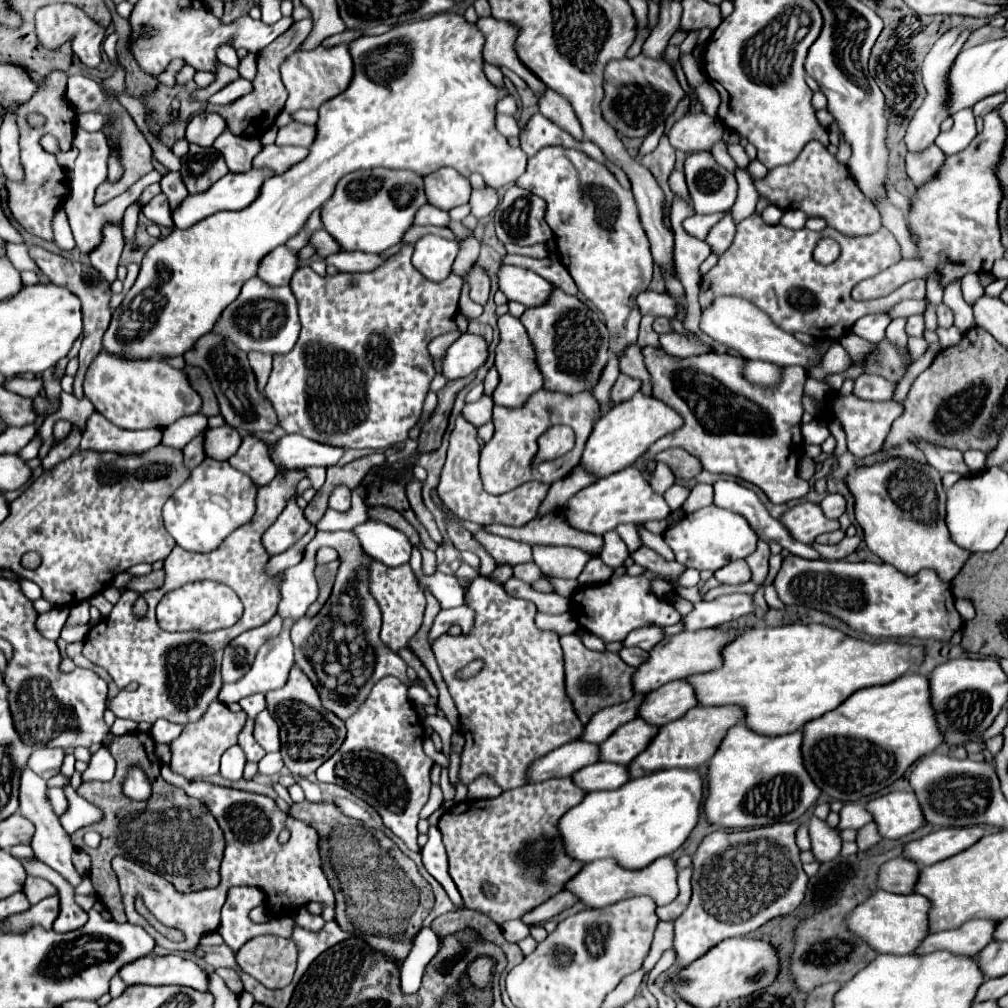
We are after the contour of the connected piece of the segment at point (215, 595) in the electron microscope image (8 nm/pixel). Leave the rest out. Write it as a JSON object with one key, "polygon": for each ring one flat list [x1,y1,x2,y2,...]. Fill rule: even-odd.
{"polygon":[[203,580,165,594,165,598,157,606,157,622,163,630,169,630,169,632,185,632,185,630,213,632,219,628,233,626,243,614,241,606,243,604,239,596,229,586]]}

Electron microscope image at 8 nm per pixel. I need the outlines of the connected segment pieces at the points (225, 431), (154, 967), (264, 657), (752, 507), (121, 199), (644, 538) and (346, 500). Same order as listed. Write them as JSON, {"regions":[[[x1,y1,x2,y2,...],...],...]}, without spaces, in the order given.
{"regions":[[[219,426,219,428,207,428,205,436,203,436,203,448,205,454,213,460,229,460,239,444,241,444,241,436,235,428,231,426]],[[175,954,143,956,139,960,133,960,131,964,125,964,119,970,119,976,127,986,177,984,177,986,189,986,195,990,207,990,207,972,199,968,195,962]],[[291,620,283,622,281,634,275,640,267,640,255,656,251,670,235,684,225,684,219,692,223,704,239,702,245,696,277,690,287,682,287,674,293,666,293,644,289,638]],[[717,480,713,484,715,488,715,506,731,510,735,514,741,514,745,520,749,520,751,528,755,530,755,534,759,536,759,540,767,542,767,544,781,544,785,550,789,550,795,556,801,558,821,558,811,546,797,542,787,528,775,520,767,508,761,504,761,500,757,498,757,494,741,484,737,484,735,480]],[[77,128,75,138,73,138,73,146,79,148,79,156,77,156,75,168,73,168,75,178,73,178,73,184,71,184,71,194,67,196,63,208,65,208,67,216,69,216,69,224,71,224,77,248,81,250,81,254,87,254,87,252,93,252,99,246,99,240,103,240,103,228,107,224,121,224,121,218,123,218,125,210,140,197,148,185,160,182,162,176,159,172,153,170,140,178,122,195,115,197,114,201,97,206,93,202,93,194,95,194,95,188,101,182,105,182,108,172,107,160,110,148,107,144,106,136,101,131,90,133]],[[635,524,637,526,637,530,639,530,639,538,641,538,641,542,645,544,645,546,649,546,649,548,653,548,657,554,661,554,665,560,673,560,673,552,671,552,671,548,667,546,667,542,663,540,663,536,657,536,657,534,653,534,653,532,649,532,643,524]],[[339,484,329,496,329,508,343,512,349,506,351,506,351,490,345,484]]]}

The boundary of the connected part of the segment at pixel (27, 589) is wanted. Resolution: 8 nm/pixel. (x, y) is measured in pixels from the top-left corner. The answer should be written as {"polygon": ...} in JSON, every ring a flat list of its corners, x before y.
{"polygon":[[19,578,17,582,19,582,19,586,23,588,23,594,25,594,29,600,37,600,37,598,41,596,41,588,39,588,35,582,31,582,31,580,27,580,27,578]]}

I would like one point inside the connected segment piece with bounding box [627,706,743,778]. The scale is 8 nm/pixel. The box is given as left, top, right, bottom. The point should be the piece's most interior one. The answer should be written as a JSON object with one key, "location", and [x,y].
{"location":[689,742]}

